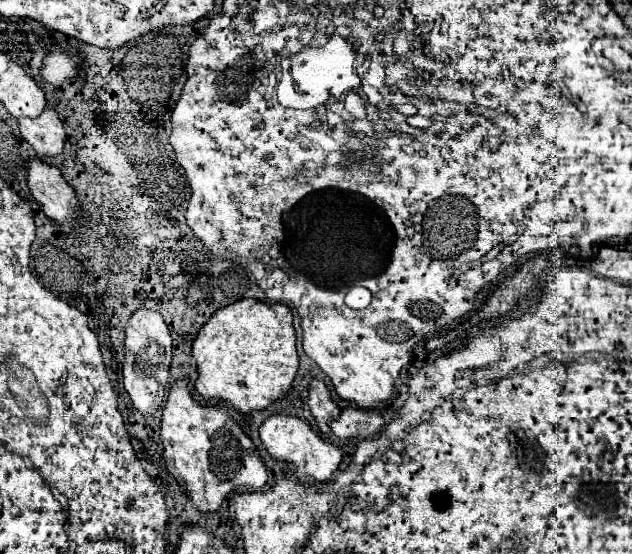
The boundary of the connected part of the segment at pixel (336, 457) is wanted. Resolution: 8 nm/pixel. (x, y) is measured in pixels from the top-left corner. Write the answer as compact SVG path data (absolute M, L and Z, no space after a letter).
M271 415L259 427L259 435L261 435L261 441L263 441L267 453L273 459L281 459L287 465L287 469L307 475L307 477L315 479L317 483L327 483L341 463L341 449L337 449L335 445L321 439L309 427L309 423L303 419L289 417L289 415Z

